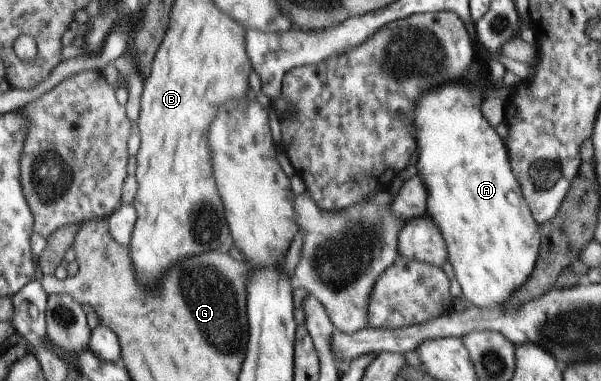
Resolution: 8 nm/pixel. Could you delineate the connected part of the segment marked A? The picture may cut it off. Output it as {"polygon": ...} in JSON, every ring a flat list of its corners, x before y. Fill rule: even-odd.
{"polygon":[[474,58,474,63,470,65,468,73,462,77,462,79,454,79,454,81,448,81,448,83,442,83,442,85,436,85,434,89,422,93,422,97,418,97,416,101,416,107,414,107,414,121,412,121,412,129,414,129,414,141,418,137,418,143,420,145,420,155,416,157,416,171,418,171,418,177,420,181,424,183,426,187,426,210,425,216,436,225,436,229,442,240,444,241,446,252,448,253,448,262,452,267,454,273,454,279,460,285,462,293,462,299,469,301,471,306,484,309,488,307,490,303,495,303,499,307,503,307,505,301,516,291,516,289,522,287,522,283,526,283,526,279,530,277,532,269,536,263,536,257,538,257,538,249,540,249,540,234,538,233,537,224,531,217,530,211,526,201,522,198,520,187,517,185,516,179,510,170,507,153,505,151,505,145,503,139,500,139,496,134,496,131,486,123,486,119,480,115,480,103,482,103,482,97,484,97,484,89,486,85,489,85,489,81,484,81,482,77,482,69,484,65]]}

